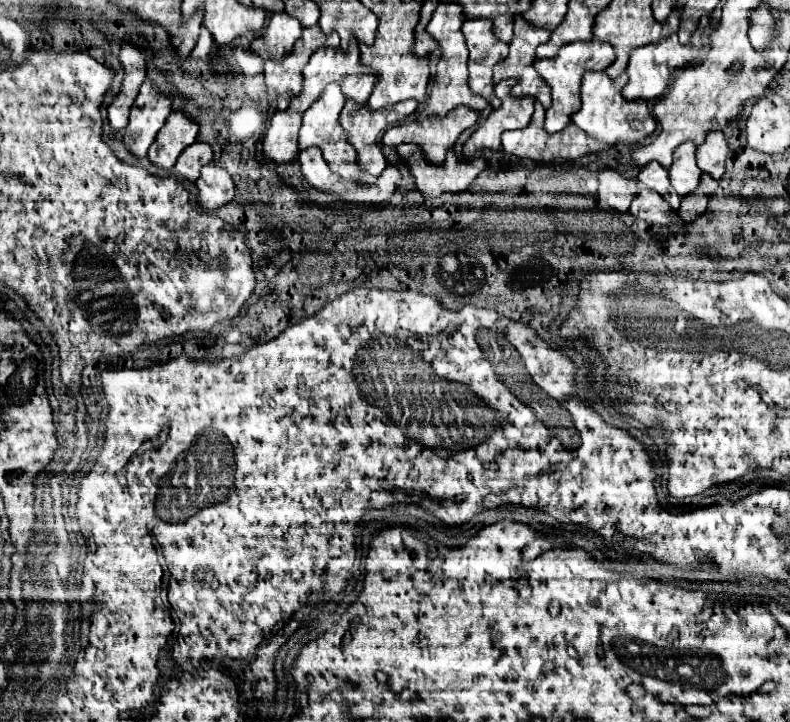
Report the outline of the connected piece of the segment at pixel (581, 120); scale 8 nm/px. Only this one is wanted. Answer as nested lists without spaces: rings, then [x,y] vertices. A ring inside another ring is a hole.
[[[586,73],[582,79],[582,107],[578,113],[572,115],[572,123],[584,129],[594,139],[600,139],[608,145],[642,143],[656,129],[656,121],[650,115],[646,101],[626,101],[622,97],[622,83],[626,83],[624,73],[616,79],[610,79],[604,73]]]

